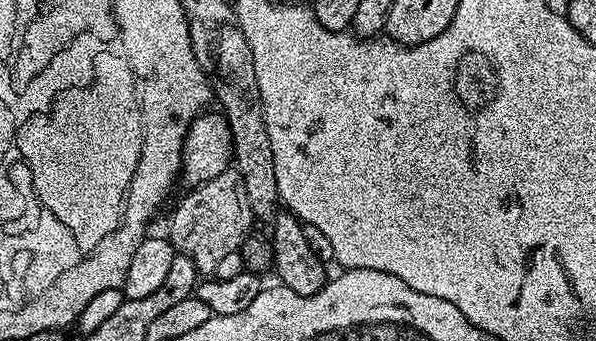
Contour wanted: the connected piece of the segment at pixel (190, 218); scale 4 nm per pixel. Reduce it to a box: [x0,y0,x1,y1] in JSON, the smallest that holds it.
[168,169,256,271]

